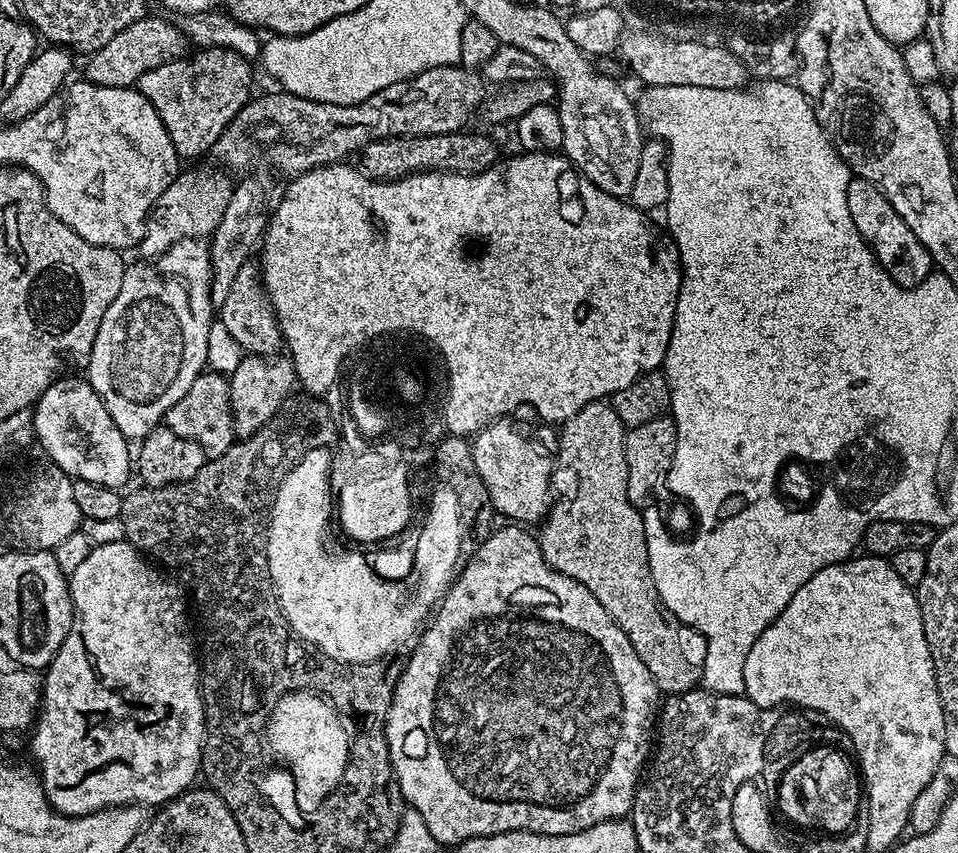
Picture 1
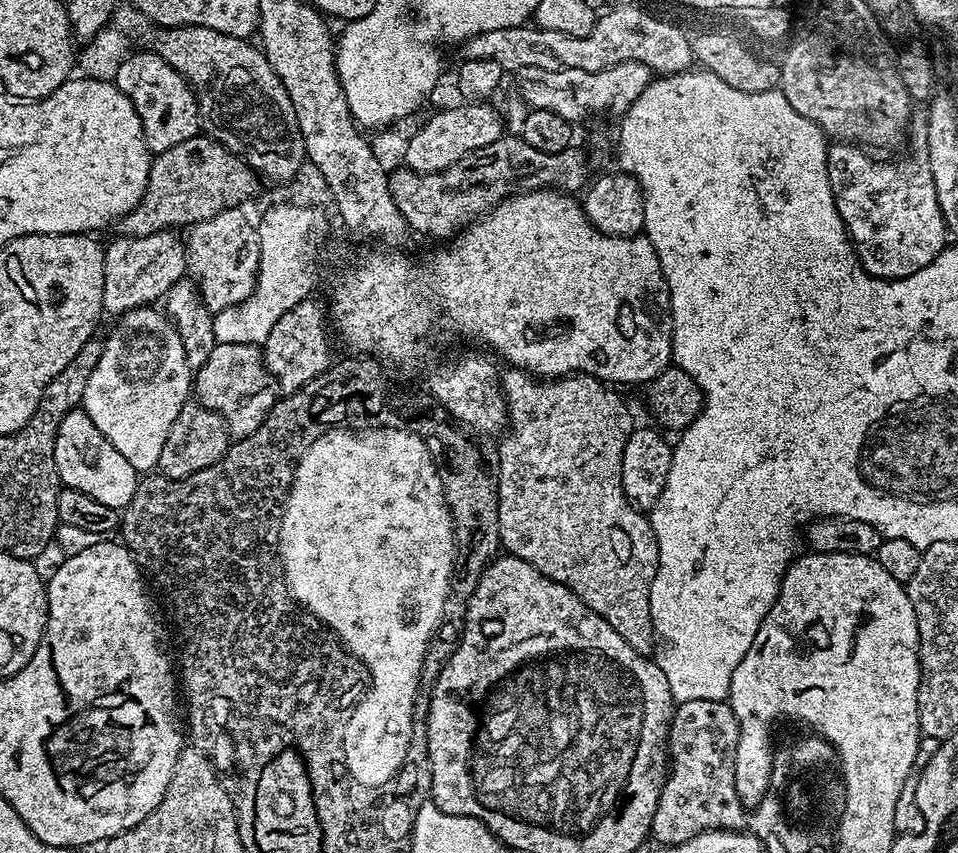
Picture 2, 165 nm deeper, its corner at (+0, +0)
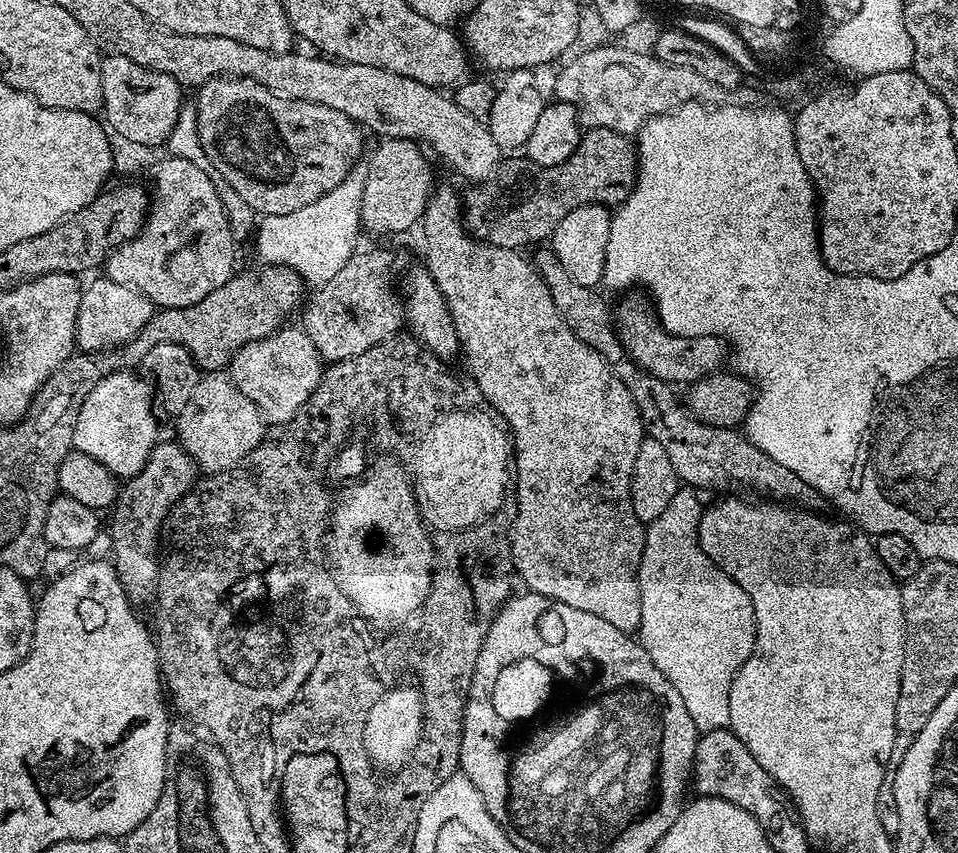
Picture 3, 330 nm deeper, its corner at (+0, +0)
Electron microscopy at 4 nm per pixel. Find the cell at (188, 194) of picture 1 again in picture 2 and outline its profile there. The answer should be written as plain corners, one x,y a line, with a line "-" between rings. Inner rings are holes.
175,231
155,232
145,236
125,236
120,240
110,243
104,249
104,285
102,286
102,302
104,303
104,312
116,312
123,314
130,308
142,308
152,306
157,303
156,299
167,297
168,291
180,280
185,279
188,266
188,257
186,255
186,244
183,239
180,240

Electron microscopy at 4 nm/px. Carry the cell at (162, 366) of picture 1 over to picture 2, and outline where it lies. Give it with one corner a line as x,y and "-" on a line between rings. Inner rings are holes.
130,308
117,319
100,357
91,365
82,401
94,426
138,474
151,473
159,465
166,434
194,388
194,370
188,365
182,338
158,309

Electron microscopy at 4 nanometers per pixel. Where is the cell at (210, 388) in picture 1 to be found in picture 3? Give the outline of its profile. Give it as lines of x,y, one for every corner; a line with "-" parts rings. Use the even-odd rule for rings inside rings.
281,327
272,335
242,346
232,358
230,379
259,410
269,425
290,422
321,382
326,367
320,351
310,342
303,327

